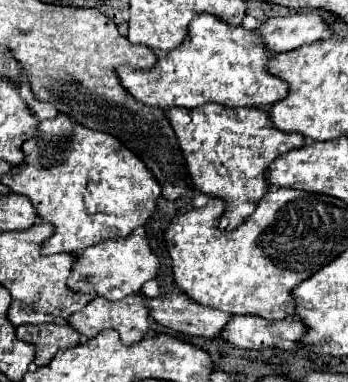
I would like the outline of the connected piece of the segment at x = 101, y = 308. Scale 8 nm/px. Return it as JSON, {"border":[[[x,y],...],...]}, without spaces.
{"border":[[[139,291],[139,293],[131,293],[119,301],[107,301],[105,297],[95,297],[83,311],[77,311],[69,317],[69,323],[81,331],[81,335],[85,335],[87,339],[95,337],[99,331],[103,329],[115,329],[119,331],[121,335],[121,341],[131,345],[131,343],[137,343],[145,337],[145,333],[149,331],[149,325],[151,325],[151,317],[149,317],[149,309],[147,309],[147,299],[145,295]]]}

